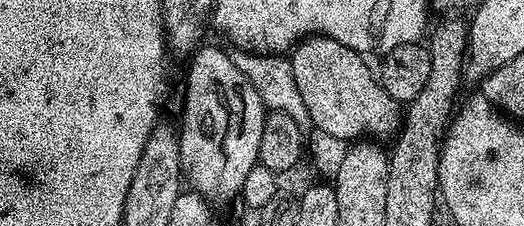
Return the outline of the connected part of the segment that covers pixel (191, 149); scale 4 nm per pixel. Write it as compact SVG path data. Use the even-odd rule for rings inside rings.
M201 46L199 50L191 56L192 64L188 67L188 92L184 95L184 124L178 127L178 138L180 140L180 169L183 178L186 180L187 186L195 191L198 195L203 195L209 201L215 199L236 199L242 189L242 181L246 181L246 173L250 173L250 169L254 169L260 157L260 142L262 141L262 125L264 124L264 116L266 108L264 101L261 99L256 87L252 84L245 71L238 69L238 65L234 65L231 54L220 47Z

